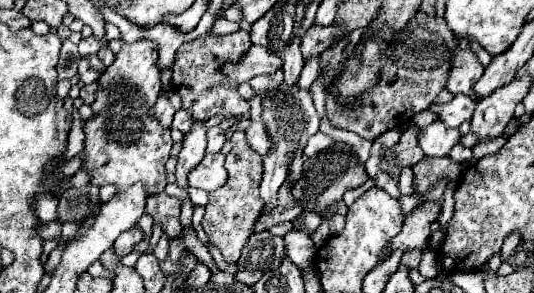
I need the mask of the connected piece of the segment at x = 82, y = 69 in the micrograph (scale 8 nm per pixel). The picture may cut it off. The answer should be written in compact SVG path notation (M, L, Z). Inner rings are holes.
M83 57L81 59L81 63L79 63L79 77L81 77L81 81L83 83L97 83L97 79L101 77L101 73L99 71L95 71L95 69L91 69L89 67L89 63L87 63L87 59Z

